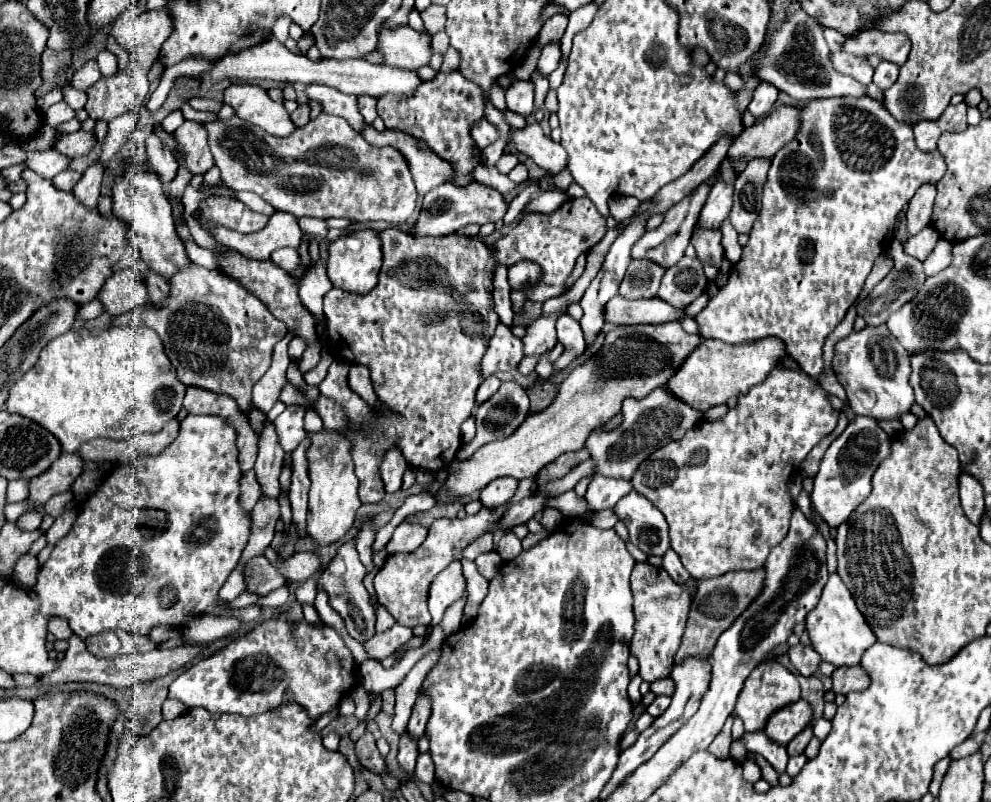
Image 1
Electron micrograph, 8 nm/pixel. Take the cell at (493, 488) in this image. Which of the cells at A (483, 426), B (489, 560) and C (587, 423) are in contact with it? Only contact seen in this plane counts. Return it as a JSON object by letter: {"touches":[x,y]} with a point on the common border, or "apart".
{"A":"apart","B":"apart","C":{"touches":[500,477]}}

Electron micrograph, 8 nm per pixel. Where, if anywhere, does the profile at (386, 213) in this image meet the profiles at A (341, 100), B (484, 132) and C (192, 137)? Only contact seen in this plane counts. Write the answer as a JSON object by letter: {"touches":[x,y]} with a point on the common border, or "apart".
{"A":{"touches":[351,125]},"B":"apart","C":{"touches":[208,144]}}

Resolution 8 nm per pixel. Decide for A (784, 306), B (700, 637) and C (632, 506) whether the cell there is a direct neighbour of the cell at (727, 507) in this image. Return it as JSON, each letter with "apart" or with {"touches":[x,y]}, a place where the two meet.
{"A":{"touches":[809,375]},"B":{"touches":[731,570]},"C":{"touches":[658,510]}}

